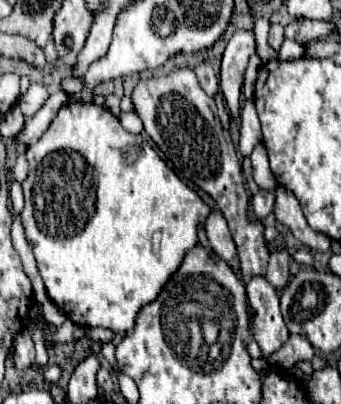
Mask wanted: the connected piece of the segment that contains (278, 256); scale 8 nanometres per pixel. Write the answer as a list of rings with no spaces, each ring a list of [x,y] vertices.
[[[272,250],[272,252],[270,252],[270,262],[268,262],[266,280],[268,280],[276,290],[282,290],[282,288],[286,286],[286,282],[290,280],[288,262],[290,262],[290,254],[288,254],[286,250]]]

